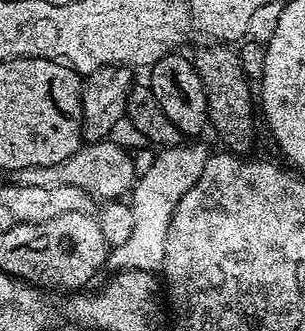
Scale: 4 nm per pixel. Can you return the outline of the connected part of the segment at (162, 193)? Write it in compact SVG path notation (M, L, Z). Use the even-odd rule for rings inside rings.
M175 145L163 147L158 156L146 167L146 172L137 176L136 182L128 196L132 213L136 217L136 226L124 245L113 248L108 255L108 267L111 272L145 271L161 272L162 262L166 256L168 245L168 229L172 225L172 217L180 205L180 201L194 184L194 180L204 162L194 147Z

